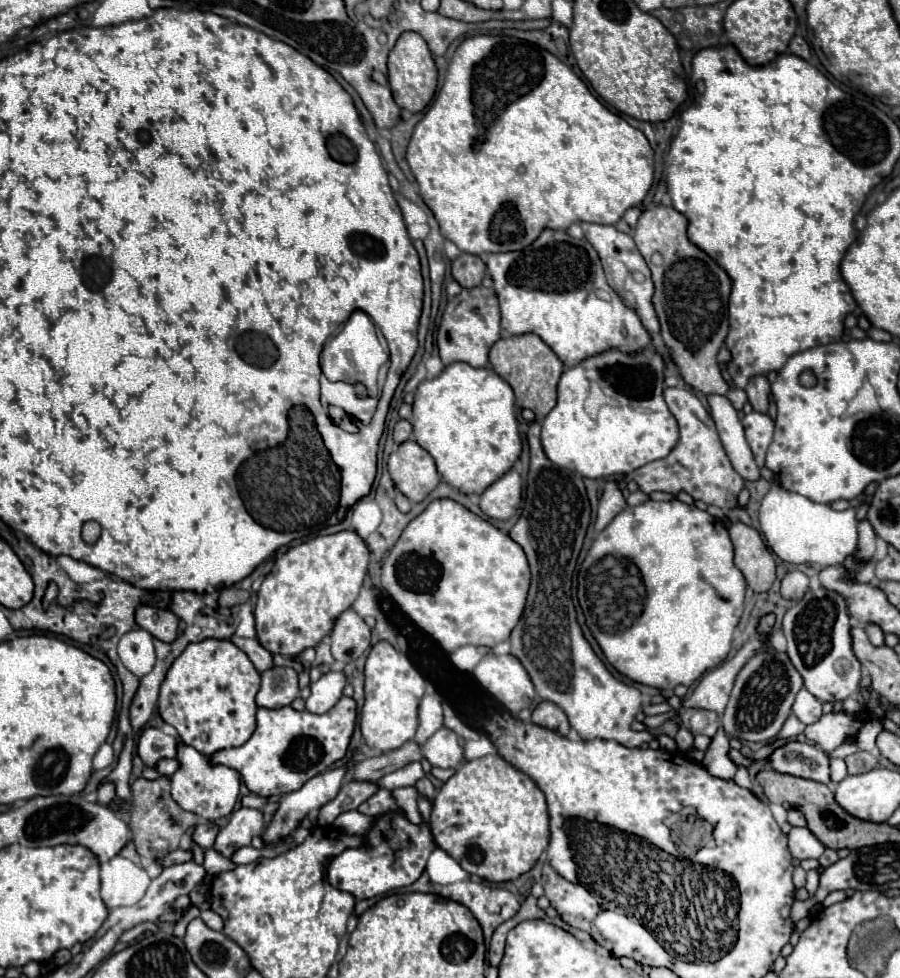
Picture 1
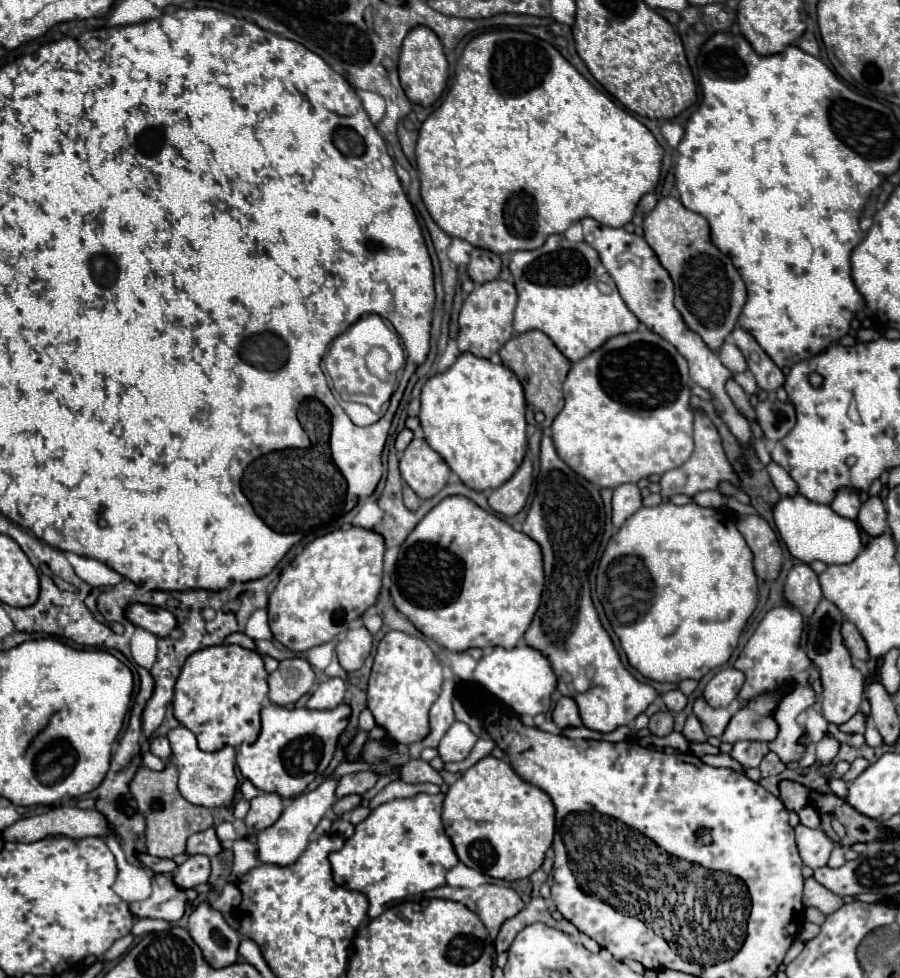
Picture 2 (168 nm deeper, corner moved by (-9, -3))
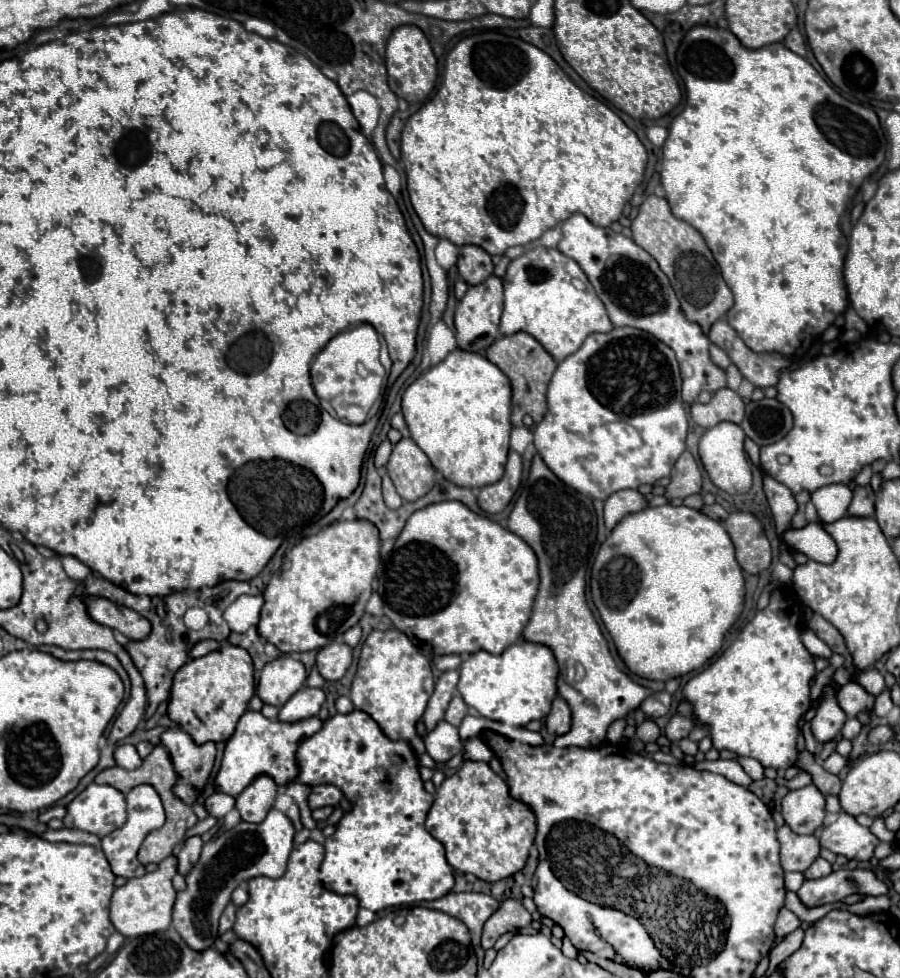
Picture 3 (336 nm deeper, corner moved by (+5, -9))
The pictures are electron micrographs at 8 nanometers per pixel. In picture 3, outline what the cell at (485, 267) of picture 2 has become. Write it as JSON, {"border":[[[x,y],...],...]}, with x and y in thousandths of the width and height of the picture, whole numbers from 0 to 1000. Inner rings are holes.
{"border":[[[526,249],[512,252],[508,274],[521,292],[534,290],[539,284],[543,284],[548,280],[546,260],[539,258],[534,252],[526,252]]]}

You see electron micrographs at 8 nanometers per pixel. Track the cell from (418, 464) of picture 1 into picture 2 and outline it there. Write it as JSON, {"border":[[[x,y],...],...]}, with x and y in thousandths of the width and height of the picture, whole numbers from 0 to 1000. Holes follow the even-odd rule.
{"border":[[[463,448],[448,462],[443,481],[468,511],[481,509],[497,495],[501,483],[494,470],[472,450]]]}

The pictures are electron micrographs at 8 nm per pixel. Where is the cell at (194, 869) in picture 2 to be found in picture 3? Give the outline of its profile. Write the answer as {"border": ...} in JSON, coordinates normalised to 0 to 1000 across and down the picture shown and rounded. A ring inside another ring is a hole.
{"border":[[[212,855],[206,859],[197,879],[199,879],[199,892],[206,896],[214,885],[217,881],[221,879],[221,873],[223,873],[223,865],[226,865],[226,859],[223,855]]]}

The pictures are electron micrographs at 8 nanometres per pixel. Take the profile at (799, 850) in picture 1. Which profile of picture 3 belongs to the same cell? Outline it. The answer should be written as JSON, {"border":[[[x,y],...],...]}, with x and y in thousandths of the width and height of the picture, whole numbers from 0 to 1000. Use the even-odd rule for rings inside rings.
{"border":[[[874,843],[863,849],[863,859],[868,863],[868,885],[872,892],[894,892],[912,869],[903,853],[883,853]]]}

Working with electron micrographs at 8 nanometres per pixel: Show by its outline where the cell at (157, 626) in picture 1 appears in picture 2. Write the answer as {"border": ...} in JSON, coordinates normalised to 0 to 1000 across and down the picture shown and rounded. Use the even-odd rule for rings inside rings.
{"border":[[[146,618],[139,628],[141,628],[141,632],[143,632],[150,640],[161,642],[161,644],[166,644],[168,648],[172,648],[172,650],[177,650],[177,652],[188,650],[190,644],[197,640],[194,630],[192,630],[188,624],[181,624],[181,622],[174,622],[174,620]]]}

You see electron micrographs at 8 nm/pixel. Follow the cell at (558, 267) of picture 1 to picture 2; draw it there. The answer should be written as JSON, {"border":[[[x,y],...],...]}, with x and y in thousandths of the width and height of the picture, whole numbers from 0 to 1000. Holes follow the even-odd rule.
{"border":[[[610,241],[608,247],[588,258],[570,258],[566,262],[566,276],[574,294],[577,307],[572,315],[570,335],[574,342],[588,337],[606,339],[614,352],[634,368],[643,370],[681,346],[683,342],[699,342],[710,335],[710,327],[686,299],[677,279],[659,252],[652,247],[634,247],[628,241]]]}

